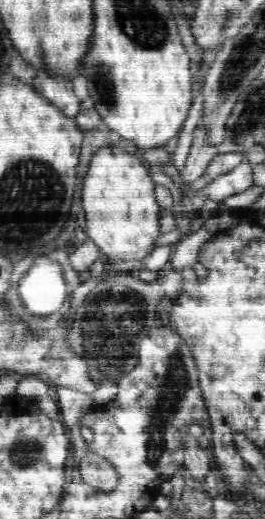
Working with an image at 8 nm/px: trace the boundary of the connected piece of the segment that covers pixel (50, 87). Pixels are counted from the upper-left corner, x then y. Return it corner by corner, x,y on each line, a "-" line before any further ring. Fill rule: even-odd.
37,74
31,84
35,92
59,109
69,118
76,117
81,109
82,100
77,97
71,79
48,77
47,74

